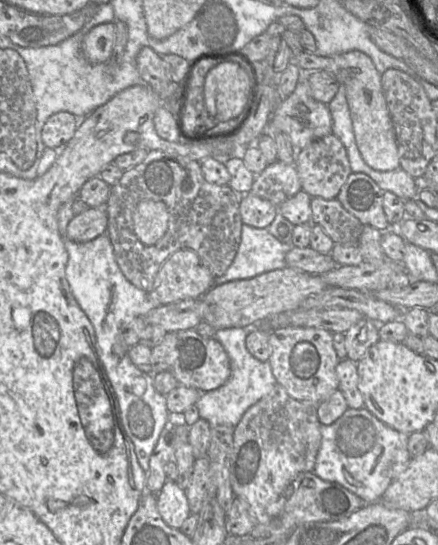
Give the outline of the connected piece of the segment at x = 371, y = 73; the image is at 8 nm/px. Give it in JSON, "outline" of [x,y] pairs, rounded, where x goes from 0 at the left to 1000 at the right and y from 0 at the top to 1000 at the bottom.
{"outline":[[[692,94],[671,106],[692,134],[740,128],[758,134],[785,158],[815,272],[831,297],[861,314],[895,314],[911,305],[900,235],[870,158],[870,138],[842,103],[822,94],[797,94],[733,105]]]}

